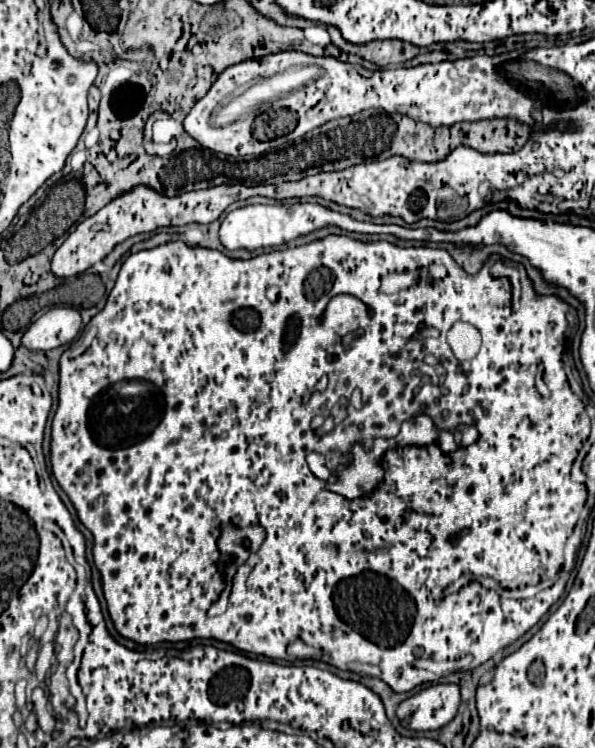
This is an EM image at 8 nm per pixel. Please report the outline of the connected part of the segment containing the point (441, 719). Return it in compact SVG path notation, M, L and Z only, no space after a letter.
M439 683L425 687L417 695L401 701L396 716L403 727L413 731L441 729L455 717L459 701L461 701L459 685Z

